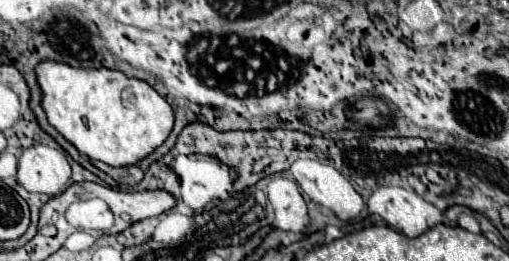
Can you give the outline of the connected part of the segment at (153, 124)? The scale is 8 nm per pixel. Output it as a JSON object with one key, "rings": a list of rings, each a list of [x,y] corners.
{"rings":[[[45,61],[37,65],[37,81],[43,91],[43,109],[49,117],[49,123],[71,141],[83,155],[89,159],[103,161],[111,167],[137,165],[141,159],[151,155],[173,129],[173,109],[169,103],[145,81],[131,79],[121,71],[113,69],[73,69],[63,63]]]}

